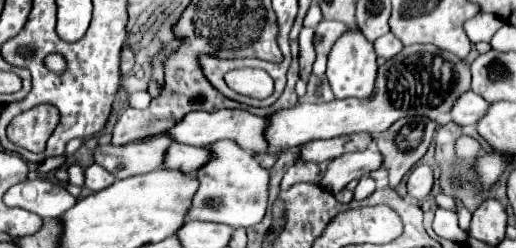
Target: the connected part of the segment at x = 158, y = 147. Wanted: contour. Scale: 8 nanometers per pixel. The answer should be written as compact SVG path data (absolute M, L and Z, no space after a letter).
M162 134L162 136L126 144L122 148L112 144L100 146L94 158L102 168L106 168L118 180L122 180L122 178L130 178L136 174L146 174L156 168L162 168L164 156L172 144L174 144L174 138Z

